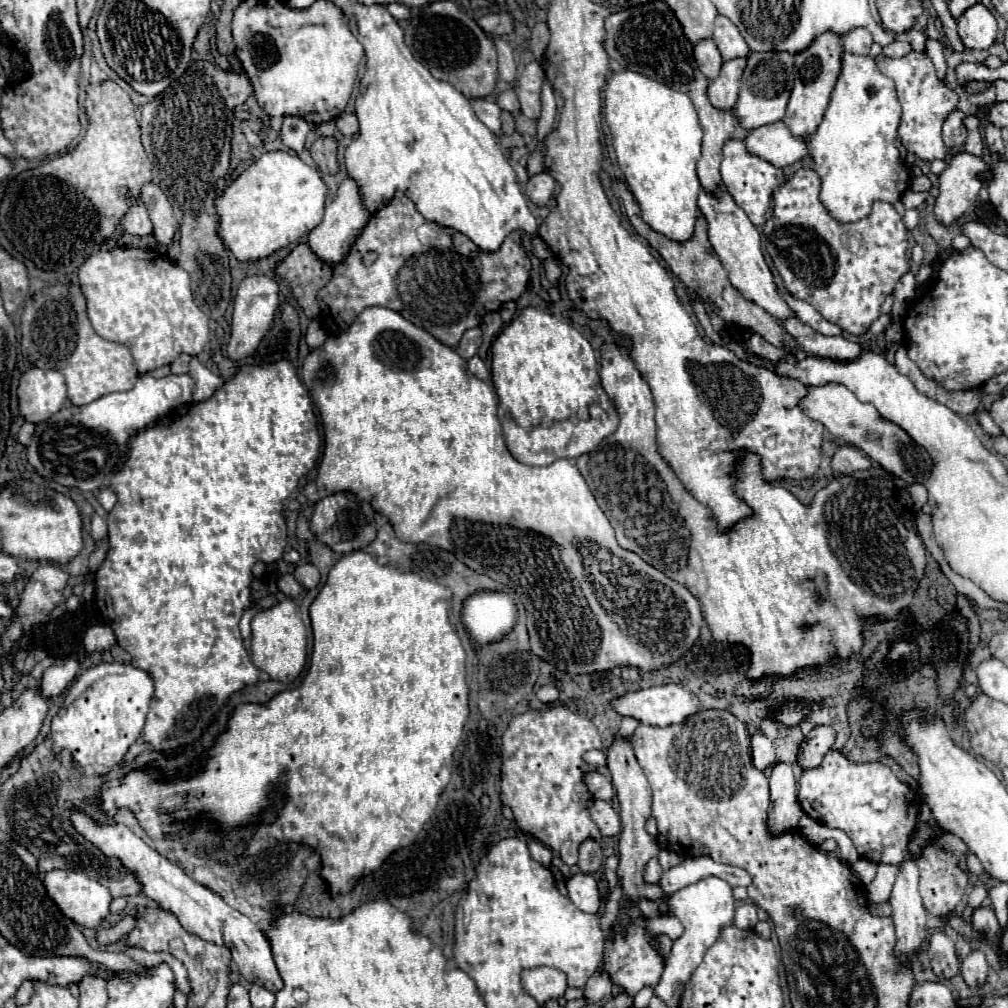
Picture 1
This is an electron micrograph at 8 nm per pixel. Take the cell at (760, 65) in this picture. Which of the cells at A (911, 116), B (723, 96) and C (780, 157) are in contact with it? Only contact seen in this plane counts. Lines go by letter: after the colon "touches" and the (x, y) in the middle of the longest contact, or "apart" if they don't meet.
A: apart
B: touches (740, 83)
C: touches (765, 124)

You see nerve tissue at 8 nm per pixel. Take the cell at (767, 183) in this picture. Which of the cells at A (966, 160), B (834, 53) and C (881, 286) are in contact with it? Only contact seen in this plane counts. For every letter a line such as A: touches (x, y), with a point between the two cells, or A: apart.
A: apart
B: apart
C: touches (771, 203)

